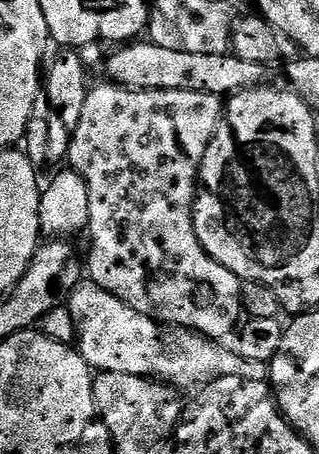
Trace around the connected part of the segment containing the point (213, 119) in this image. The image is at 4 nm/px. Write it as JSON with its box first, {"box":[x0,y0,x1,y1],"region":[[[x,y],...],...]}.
{"box":[66,80,245,340],"region":[[[103,80],[100,86],[92,85],[87,91],[85,108],[81,108],[81,120],[77,124],[77,132],[66,156],[70,169],[78,172],[89,188],[89,235],[91,234],[92,242],[91,259],[88,260],[87,266],[91,269],[90,281],[96,282],[98,286],[105,288],[105,292],[117,296],[117,300],[129,304],[129,308],[137,308],[137,312],[149,316],[155,322],[161,322],[165,326],[182,326],[184,330],[196,330],[198,334],[216,340],[226,339],[226,334],[234,335],[245,314],[243,282],[233,271],[213,260],[213,256],[205,252],[195,231],[195,195],[199,166],[203,163],[203,157],[223,117],[224,109],[224,99],[218,94],[180,90],[133,90],[110,80]]]}

